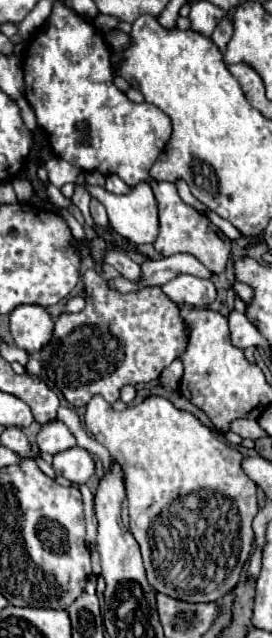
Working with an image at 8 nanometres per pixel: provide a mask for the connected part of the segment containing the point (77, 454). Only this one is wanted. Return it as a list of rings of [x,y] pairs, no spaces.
[[[71,447],[53,455],[53,469],[73,483],[87,483],[95,473],[95,461],[89,451]]]

